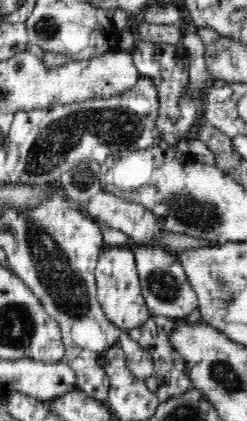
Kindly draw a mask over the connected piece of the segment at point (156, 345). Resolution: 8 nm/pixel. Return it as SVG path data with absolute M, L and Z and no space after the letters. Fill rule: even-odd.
M196 308L193 314L184 319L168 319L162 316L151 316L147 322L134 330L127 332L128 337L140 344L150 356L152 356L154 367L151 376L145 381L147 388L160 400L160 403L167 402L169 399L180 397L184 392L192 388L192 383L185 373L185 362L180 355L169 345L169 334L179 322L198 323L203 322L202 314Z

